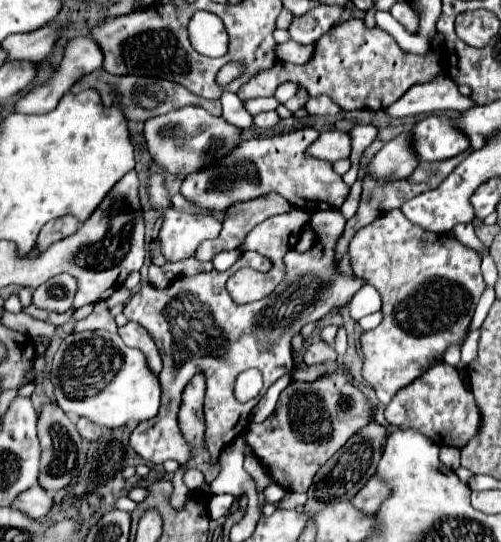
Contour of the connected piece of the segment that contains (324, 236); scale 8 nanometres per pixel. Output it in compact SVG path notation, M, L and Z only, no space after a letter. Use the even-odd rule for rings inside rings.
M340 210L316 212L310 220L312 228L318 232L316 244L300 254L296 250L284 256L286 278L280 286L264 300L250 304L236 304L228 290L226 280L240 268L254 268L266 272L272 268L272 260L256 254L244 252L238 262L224 272L202 272L194 276L178 276L166 288L154 288L144 284L124 306L124 316L142 324L152 340L156 342L164 368L160 372L162 404L160 412L146 422L140 422L132 436L130 446L148 462L162 464L166 460L190 460L192 446L184 440L178 428L178 410L182 402L182 392L194 374L206 376L206 398L204 398L204 446L218 460L222 448L226 448L238 434L248 426L250 412L254 404L242 406L234 394L234 378L246 368L258 368L264 374L264 388L274 384L282 374L292 370L290 340L308 322L318 322L332 308L340 308L364 286L360 278L342 276L334 264L332 248L342 232ZM280 296L282 296L282 320L280 320Z

